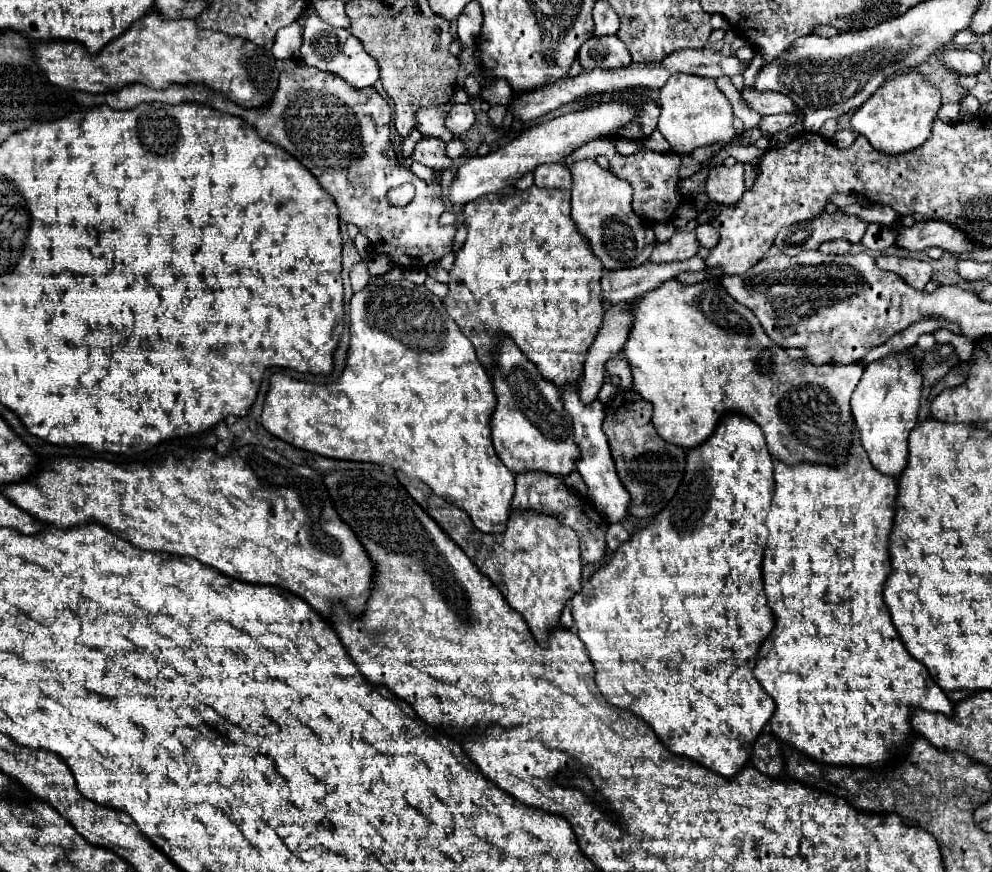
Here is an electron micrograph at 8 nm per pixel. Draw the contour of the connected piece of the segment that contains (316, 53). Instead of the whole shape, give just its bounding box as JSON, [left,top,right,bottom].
[301,8,379,90]

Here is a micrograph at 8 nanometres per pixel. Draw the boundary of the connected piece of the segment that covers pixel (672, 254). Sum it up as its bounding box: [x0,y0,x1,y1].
[651,230,699,262]

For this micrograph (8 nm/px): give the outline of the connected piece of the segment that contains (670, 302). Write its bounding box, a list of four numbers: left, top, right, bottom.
[623,280,864,466]

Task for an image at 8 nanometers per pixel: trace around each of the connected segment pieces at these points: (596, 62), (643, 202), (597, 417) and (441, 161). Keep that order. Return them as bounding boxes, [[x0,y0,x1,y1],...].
[[579,36,631,70],[563,140,683,224],[561,386,631,522],[411,138,451,172]]

